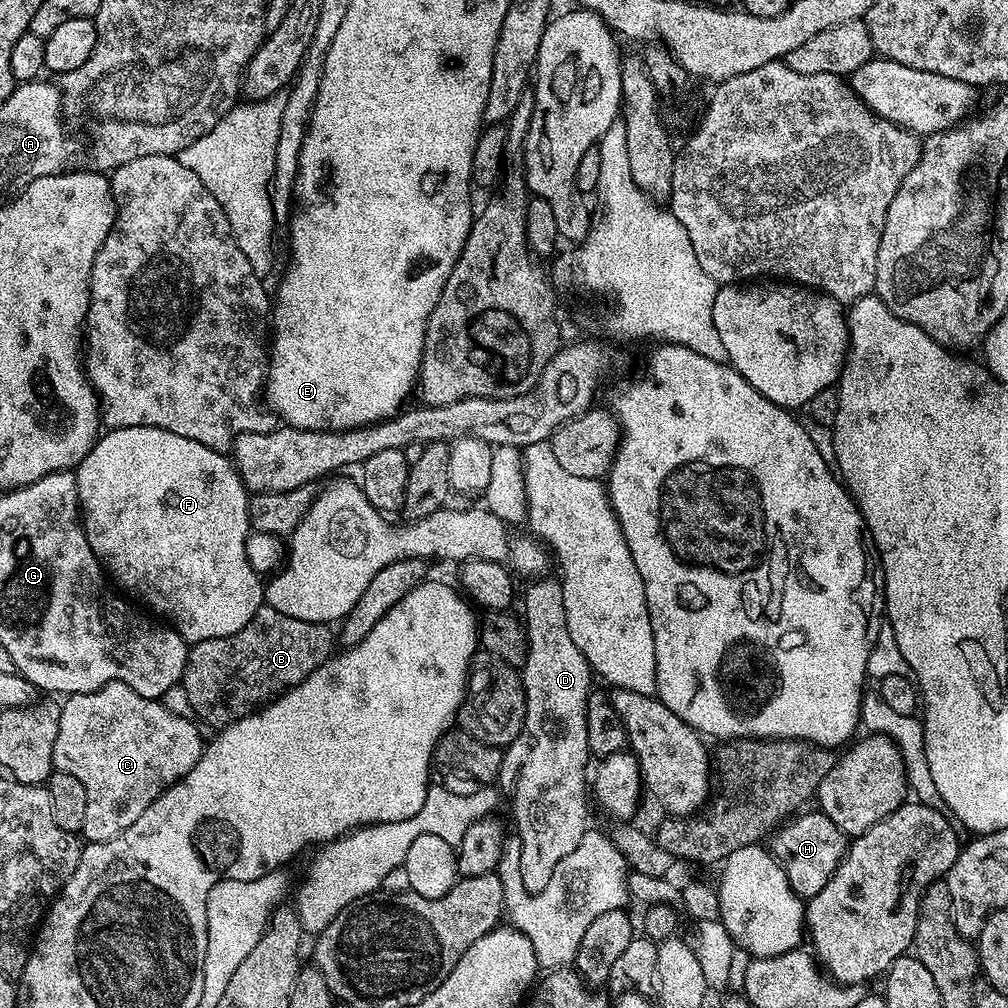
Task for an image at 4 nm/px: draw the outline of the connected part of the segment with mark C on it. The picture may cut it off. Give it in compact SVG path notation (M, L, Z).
M110 682L93 692L74 692L65 700L68 701L63 701L60 704L58 739L54 741L52 767L57 772L65 772L66 774L73 775L74 778L78 778L78 782L82 782L82 787L86 790L86 822L82 829L82 836L85 841L109 840L118 834L122 834L122 830L126 830L126 826L134 826L134 822L138 822L138 817L142 814L142 810L146 810L146 806L150 806L150 802L157 800L171 784L183 778L194 766L194 762L198 762L198 758L204 752L205 737L200 737L199 730L195 728L197 725L187 715L184 717L179 716L176 712L171 712L164 705L164 702L160 700L142 698L142 694L138 694L138 690L130 690L130 686L126 686L122 682Z

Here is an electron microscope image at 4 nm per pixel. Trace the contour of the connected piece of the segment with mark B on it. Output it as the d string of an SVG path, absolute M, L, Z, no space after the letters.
M261 606L238 634L206 638L189 647L182 689L192 707L191 715L219 730L260 711L283 692L301 684L333 655L332 640L334 644L334 632L329 625L290 618L282 610Z

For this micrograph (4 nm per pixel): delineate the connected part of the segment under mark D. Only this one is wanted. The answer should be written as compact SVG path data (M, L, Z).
M536 578L528 589L523 589L524 616L522 623L528 632L528 657L522 669L526 718L518 738L514 738L503 749L500 758L498 788L508 795L512 803L512 820L516 823L515 835L520 841L520 869L522 882L530 893L546 890L558 862L566 854L574 854L582 838L590 830L588 824L588 800L590 804L590 768L588 772L588 735L586 734L586 710L588 695L594 691L594 673L586 662L582 650L574 646L570 630L566 626L566 606L559 579Z

